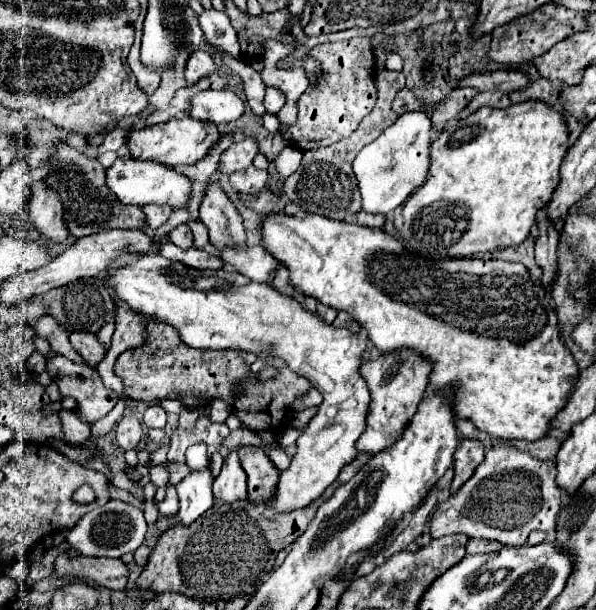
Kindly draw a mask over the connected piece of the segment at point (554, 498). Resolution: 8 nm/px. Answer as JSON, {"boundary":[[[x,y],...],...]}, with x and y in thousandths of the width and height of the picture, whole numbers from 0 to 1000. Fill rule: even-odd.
{"boundary":[[[846,725],[815,738],[812,757],[772,803],[735,826],[721,852],[721,879],[742,882],[755,875],[782,875],[789,882],[832,885],[846,895],[879,895],[893,869],[926,875],[933,843],[943,826],[943,803],[933,793],[933,761],[903,754]]]}

